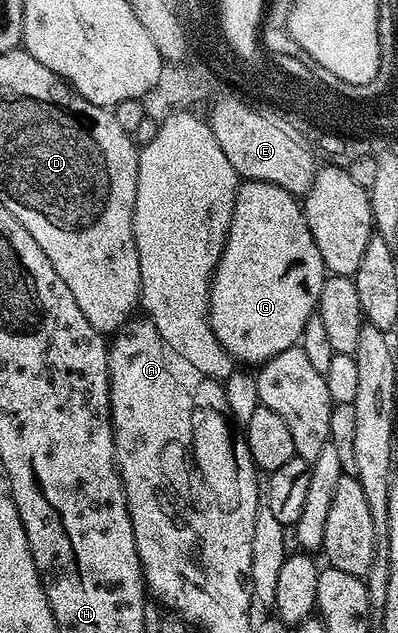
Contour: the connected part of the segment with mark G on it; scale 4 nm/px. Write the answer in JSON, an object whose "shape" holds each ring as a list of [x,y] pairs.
{"shape":[[[255,179],[243,182],[234,202],[230,232],[222,256],[210,279],[212,333],[216,333],[220,345],[224,345],[226,352],[239,364],[267,363],[276,357],[276,353],[284,353],[284,349],[301,340],[308,317],[315,314],[327,274],[320,249],[316,249],[316,241],[312,241],[301,202],[290,192],[280,189],[280,185]]]}

